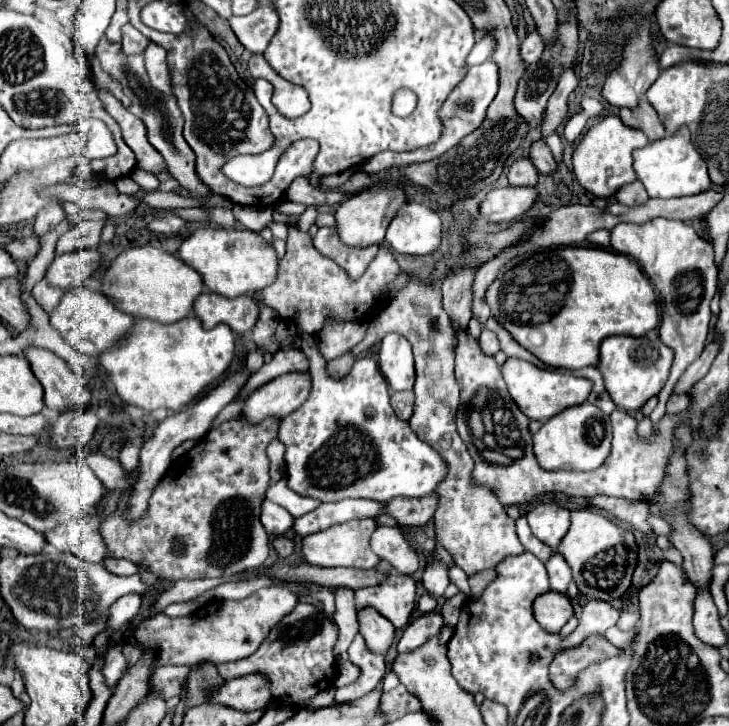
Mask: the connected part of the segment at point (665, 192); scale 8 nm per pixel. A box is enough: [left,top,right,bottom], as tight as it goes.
[633,128,711,198]

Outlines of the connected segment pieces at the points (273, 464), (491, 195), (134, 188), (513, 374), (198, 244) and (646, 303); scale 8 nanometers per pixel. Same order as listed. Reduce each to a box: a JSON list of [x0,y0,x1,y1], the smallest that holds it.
[[267,440,285,485],[481,186,539,222],[115,176,141,194],[501,358,593,422],[177,228,279,298],[487,248,659,368]]

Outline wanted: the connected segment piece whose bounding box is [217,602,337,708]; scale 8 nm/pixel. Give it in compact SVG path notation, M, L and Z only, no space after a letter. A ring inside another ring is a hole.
M299 602L291 614L279 620L261 642L261 646L247 658L237 662L219 664L219 674L229 678L241 678L247 674L263 674L269 680L269 690L275 700L289 708L301 708L315 694L335 680L335 656L333 646L337 642L337 626L313 604Z

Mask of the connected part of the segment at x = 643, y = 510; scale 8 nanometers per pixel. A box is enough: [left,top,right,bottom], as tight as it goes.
[587,496,651,534]

